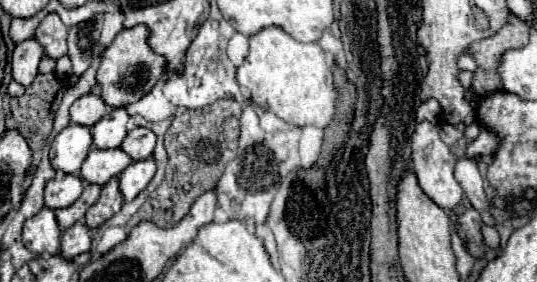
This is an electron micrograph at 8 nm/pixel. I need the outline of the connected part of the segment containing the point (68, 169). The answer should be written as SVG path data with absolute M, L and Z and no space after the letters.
M68 124L52 142L50 162L58 172L78 174L92 146L92 132L82 124Z

